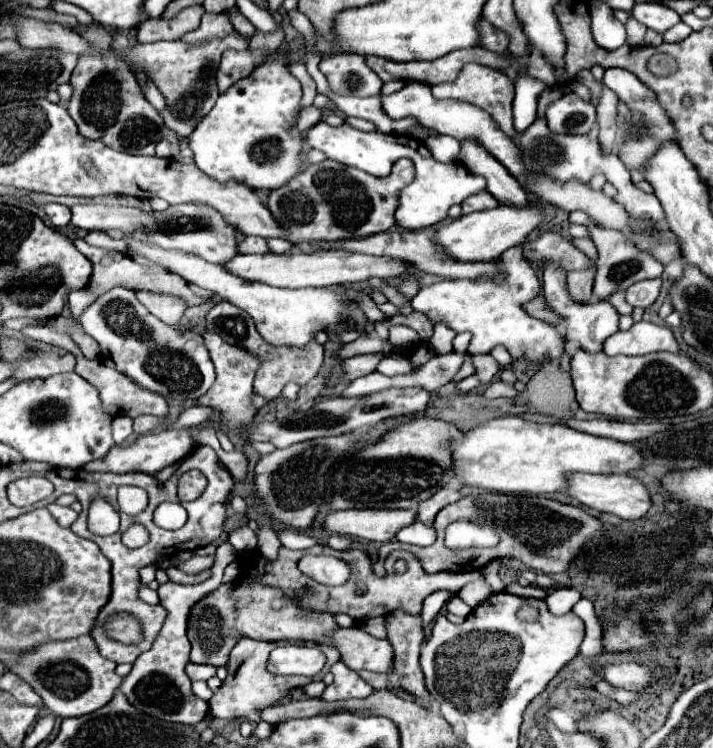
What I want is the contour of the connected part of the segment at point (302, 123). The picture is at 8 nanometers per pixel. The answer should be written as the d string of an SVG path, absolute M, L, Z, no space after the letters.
M308 106L308 108L304 108L304 110L300 112L298 122L296 122L296 128L298 128L300 132L306 132L306 130L310 130L316 122L320 122L320 118L322 118L322 112L320 112L318 108L314 108L314 106Z

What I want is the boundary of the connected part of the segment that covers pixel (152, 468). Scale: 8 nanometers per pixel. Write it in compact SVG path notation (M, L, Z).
M180 428L180 430L166 430L152 436L142 436L138 442L134 442L128 448L114 446L102 460L94 460L86 464L86 470L90 472L114 472L114 474L126 474L126 472L148 472L154 474L174 462L180 462L186 454L190 454L196 448L196 440L192 438L196 432L192 428Z

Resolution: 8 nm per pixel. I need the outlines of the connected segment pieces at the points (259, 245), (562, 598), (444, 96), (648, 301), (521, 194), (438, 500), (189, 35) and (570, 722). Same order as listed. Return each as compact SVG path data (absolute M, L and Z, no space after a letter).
M248 236L246 240L242 240L238 244L238 248L242 254L266 254L266 252L270 252L266 238L258 238L258 236Z
M554 588L548 592L548 596L544 598L550 612L556 616L562 616L566 612L572 610L572 606L582 598L582 594L574 588Z
M466 64L460 72L460 76L454 82L448 84L436 84L432 86L432 96L436 100L462 100L468 104L474 104L488 112L492 120L498 124L498 128L506 136L516 136L516 130L512 126L512 100L514 100L514 82L504 74L494 68L486 68L482 64Z
M654 278L654 280L642 280L634 286L630 286L626 290L626 302L632 306L638 306L638 308L652 306L660 294L660 284L662 284L662 280Z
M462 140L458 160L472 172L486 178L486 190L500 202L512 206L526 206L528 196L520 182L480 146L478 140Z
M444 488L440 492L436 492L432 498L420 502L418 506L418 520L422 520L424 524L432 524L434 522L434 516L448 504L452 502L458 502L462 498L460 490L450 490L450 488Z
M204 12L200 26L192 32L186 32L180 40L188 42L188 44L196 44L196 42L202 42L206 38L224 38L226 34L232 34L232 32L234 32L234 26L232 26L228 14Z
M550 708L548 714L546 714L558 728L562 728L564 732L576 732L576 724L574 724L574 718L564 714L560 708Z

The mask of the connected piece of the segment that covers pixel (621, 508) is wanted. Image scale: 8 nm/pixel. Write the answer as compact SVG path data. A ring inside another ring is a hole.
M570 474L568 476L568 496L576 498L580 504L588 508L596 508L600 512L616 514L624 520L638 520L648 514L652 508L652 496L648 488L634 476L616 476L616 474Z

